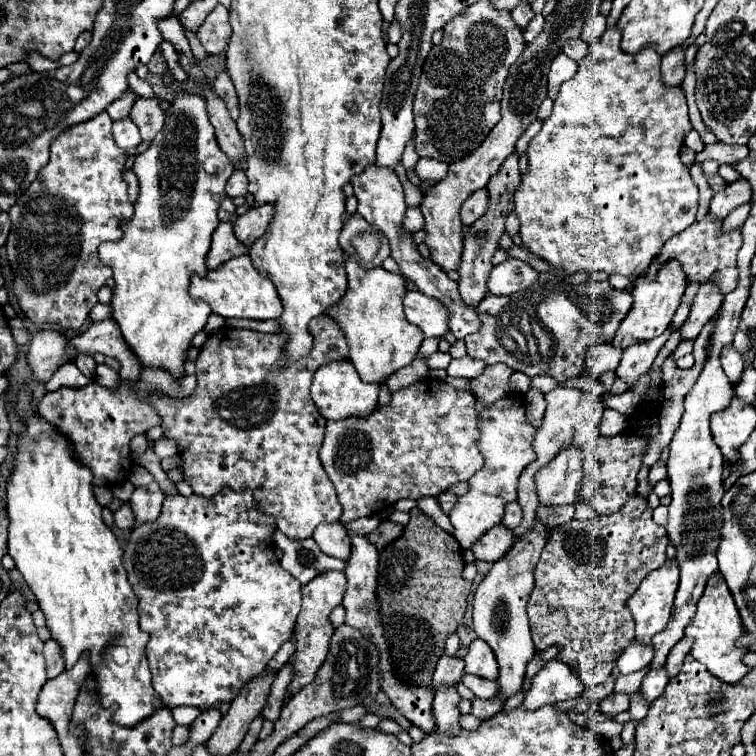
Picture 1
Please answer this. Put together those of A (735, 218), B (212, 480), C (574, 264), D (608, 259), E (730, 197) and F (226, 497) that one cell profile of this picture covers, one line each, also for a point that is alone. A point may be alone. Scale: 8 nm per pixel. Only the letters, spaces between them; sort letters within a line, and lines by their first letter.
A
B
C D
E
F

